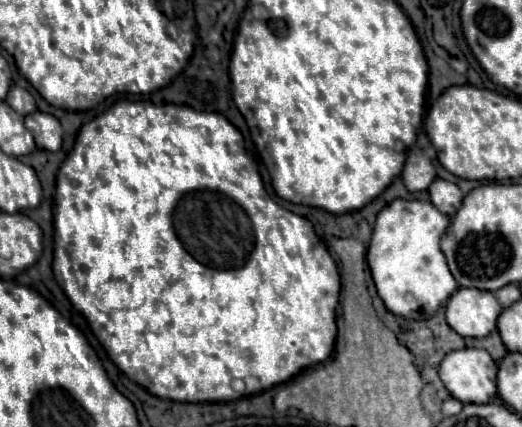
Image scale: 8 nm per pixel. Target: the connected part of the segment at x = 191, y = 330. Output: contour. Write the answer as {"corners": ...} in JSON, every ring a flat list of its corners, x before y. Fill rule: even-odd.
{"corners":[[125,100,93,122,87,122,77,136,73,152,65,158,57,174,55,240,57,258,53,252,53,272,65,296,79,312,85,314,93,334,119,370,157,398,173,402,231,402,289,380,299,370,323,362,333,350,337,334,335,308,339,304,341,290,335,260,307,218,297,216,271,200,263,188,257,162,245,152,241,132,217,112,197,112,189,106,177,104,155,106,151,102]]}

